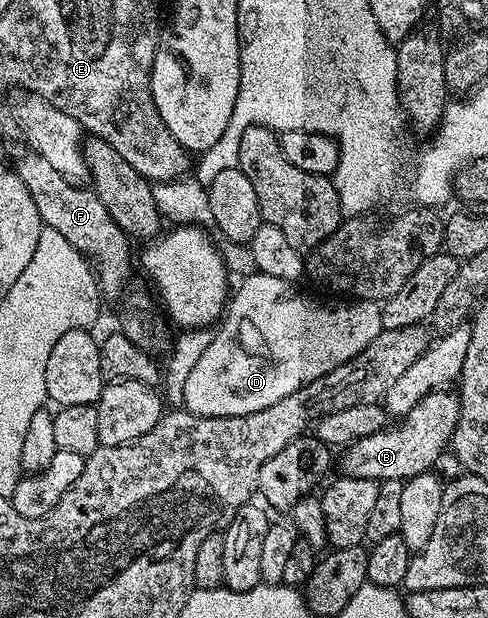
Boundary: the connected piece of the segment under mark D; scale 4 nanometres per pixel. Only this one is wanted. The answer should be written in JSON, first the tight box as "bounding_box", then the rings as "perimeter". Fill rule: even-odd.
{"bounding_box":[182,273,384,418],"perimeter":[[[261,273],[251,275],[249,278],[239,279],[238,285],[240,287],[237,290],[235,287],[231,291],[230,301],[222,315],[222,321],[215,327],[210,348],[206,349],[206,352],[199,357],[198,364],[191,369],[190,376],[186,379],[182,406],[191,414],[206,416],[207,418],[229,418],[230,416],[246,416],[250,412],[262,412],[262,408],[270,408],[270,404],[278,404],[278,400],[286,400],[286,396],[290,396],[290,392],[298,392],[298,388],[326,376],[334,368],[346,364],[346,360],[358,356],[358,352],[362,352],[362,348],[366,348],[366,344],[370,344],[370,340],[374,340],[374,336],[378,336],[380,331],[384,329],[382,316],[380,315],[382,306],[378,302],[365,302],[363,300],[323,302],[320,298],[311,298],[310,295],[303,294],[298,288],[299,285],[286,280],[278,280],[278,276],[266,276]]]}

